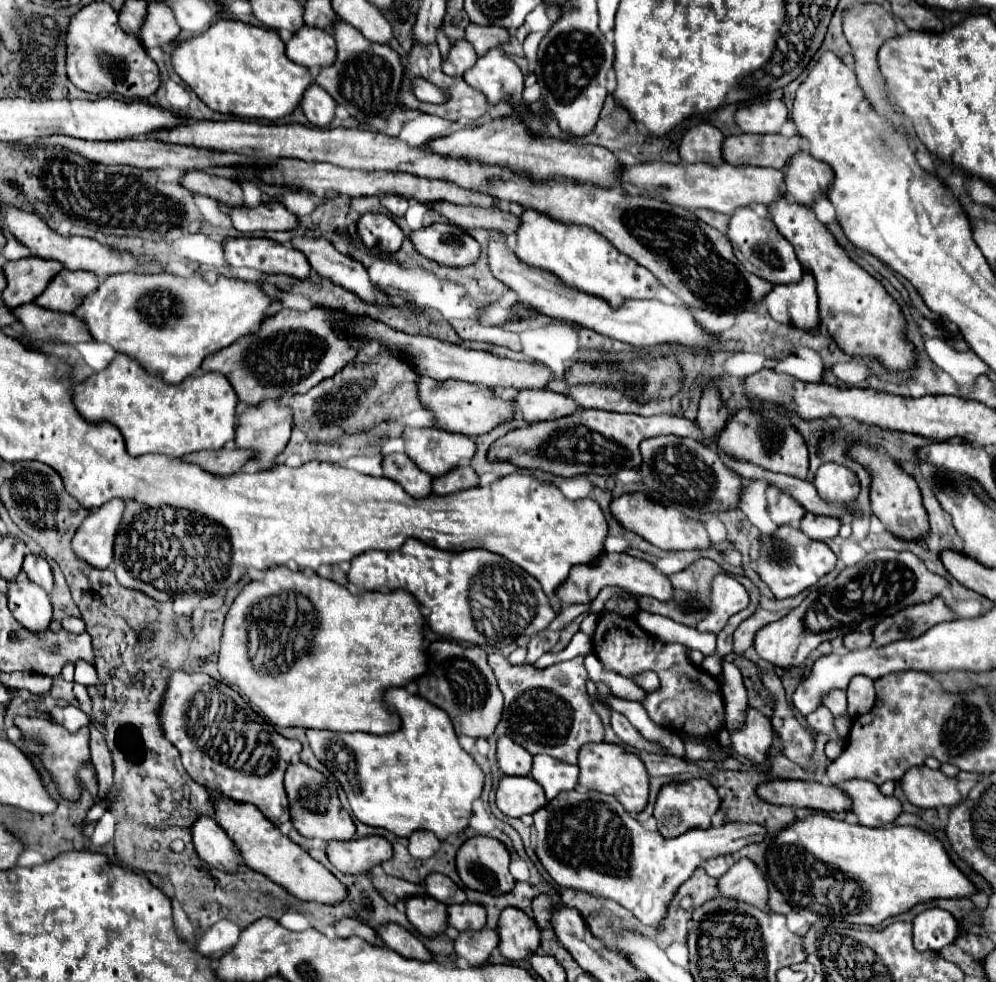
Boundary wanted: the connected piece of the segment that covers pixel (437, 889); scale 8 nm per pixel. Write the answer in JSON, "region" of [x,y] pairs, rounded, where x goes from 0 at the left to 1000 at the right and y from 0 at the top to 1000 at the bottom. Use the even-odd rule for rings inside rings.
{"region":[[[433,889],[427,895],[427,905],[433,913],[437,913],[439,918],[447,920],[447,922],[457,922],[457,920],[467,920],[467,907],[463,903],[459,903],[449,891],[443,889]]]}

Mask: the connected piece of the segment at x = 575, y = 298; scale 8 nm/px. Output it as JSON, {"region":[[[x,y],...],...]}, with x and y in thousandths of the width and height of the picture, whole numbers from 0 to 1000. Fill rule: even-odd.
{"region":[[[491,235],[491,247],[489,247],[489,266],[493,278],[507,288],[511,294],[521,298],[521,307],[527,309],[531,315],[563,327],[575,327],[583,333],[595,335],[603,341],[621,345],[626,349],[638,351],[638,353],[654,353],[654,351],[666,351],[666,349],[684,349],[694,355],[698,353],[712,353],[718,349],[718,345],[702,333],[702,329],[696,325],[696,321],[680,311],[668,311],[664,307],[640,307],[632,304],[623,313],[615,315],[611,307],[605,302],[597,302],[591,298],[585,298],[581,294],[575,294],[571,290],[565,290],[555,278],[549,278],[547,274],[533,274],[533,270],[521,266],[511,254],[509,254],[509,239],[503,235]]]}

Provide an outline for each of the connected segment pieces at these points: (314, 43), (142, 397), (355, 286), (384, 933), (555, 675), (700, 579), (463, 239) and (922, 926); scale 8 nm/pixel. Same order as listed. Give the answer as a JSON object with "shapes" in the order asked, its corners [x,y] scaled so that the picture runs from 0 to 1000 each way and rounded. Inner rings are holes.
{"shapes":[[[[304,25],[286,44],[286,56],[306,68],[324,68],[336,62],[336,42],[332,34]]],[[[117,362],[105,378],[99,378],[91,382],[83,390],[83,398],[75,400],[73,404],[75,414],[79,421],[93,431],[109,429],[126,445],[126,453],[132,461],[132,465],[140,465],[146,461],[162,461],[168,465],[184,465],[196,459],[204,457],[222,457],[226,451],[236,447],[236,416],[238,416],[238,402],[228,388],[226,382],[220,380],[202,380],[196,384],[188,384],[188,388],[180,392],[166,390],[160,382],[148,380],[138,368],[134,368],[128,362]]],[[[294,241],[292,252],[306,258],[310,270],[346,294],[358,298],[364,307],[374,309],[391,309],[393,304],[387,298],[374,294],[372,286],[368,286],[368,274],[348,260],[340,258],[328,243],[308,243],[308,241]]],[[[385,940],[377,948],[379,948],[381,956],[385,958],[385,962],[389,962],[391,966],[395,966],[411,977],[425,977],[425,979],[435,977],[433,970],[427,966],[427,962],[415,950],[411,950],[407,944],[403,944],[399,940]]],[[[493,665],[491,677],[507,710],[505,732],[499,742],[503,748],[509,748],[535,769],[547,767],[569,777],[579,777],[579,767],[587,757],[605,755],[607,740],[589,708],[591,687],[585,669],[539,681],[533,675],[513,677],[503,665]]],[[[704,567],[702,571],[698,571],[696,575],[692,575],[688,581],[682,581],[678,586],[674,586],[674,594],[678,598],[678,608],[676,612],[672,614],[664,614],[664,612],[658,612],[656,608],[640,608],[642,610],[642,616],[646,622],[652,622],[652,624],[658,624],[658,626],[666,626],[666,628],[672,628],[680,634],[686,634],[686,636],[698,636],[704,632],[706,628],[706,622],[710,618],[710,604],[714,600],[714,592],[720,584],[726,584],[726,579],[714,571],[714,569],[708,569]]],[[[435,227],[411,239],[415,252],[429,264],[449,272],[467,272],[481,264],[481,247],[467,233],[453,227]]],[[[931,926],[917,938],[917,960],[921,968],[943,968],[963,954],[963,942],[947,926]]]]}

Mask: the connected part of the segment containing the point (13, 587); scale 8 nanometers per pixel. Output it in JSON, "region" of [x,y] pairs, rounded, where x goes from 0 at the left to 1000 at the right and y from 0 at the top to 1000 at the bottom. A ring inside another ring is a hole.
{"region":[[[19,584],[15,592],[7,594],[7,610],[9,620],[17,628],[17,632],[33,641],[33,645],[41,645],[49,638],[51,632],[51,612],[43,598],[29,592],[25,584]]]}

